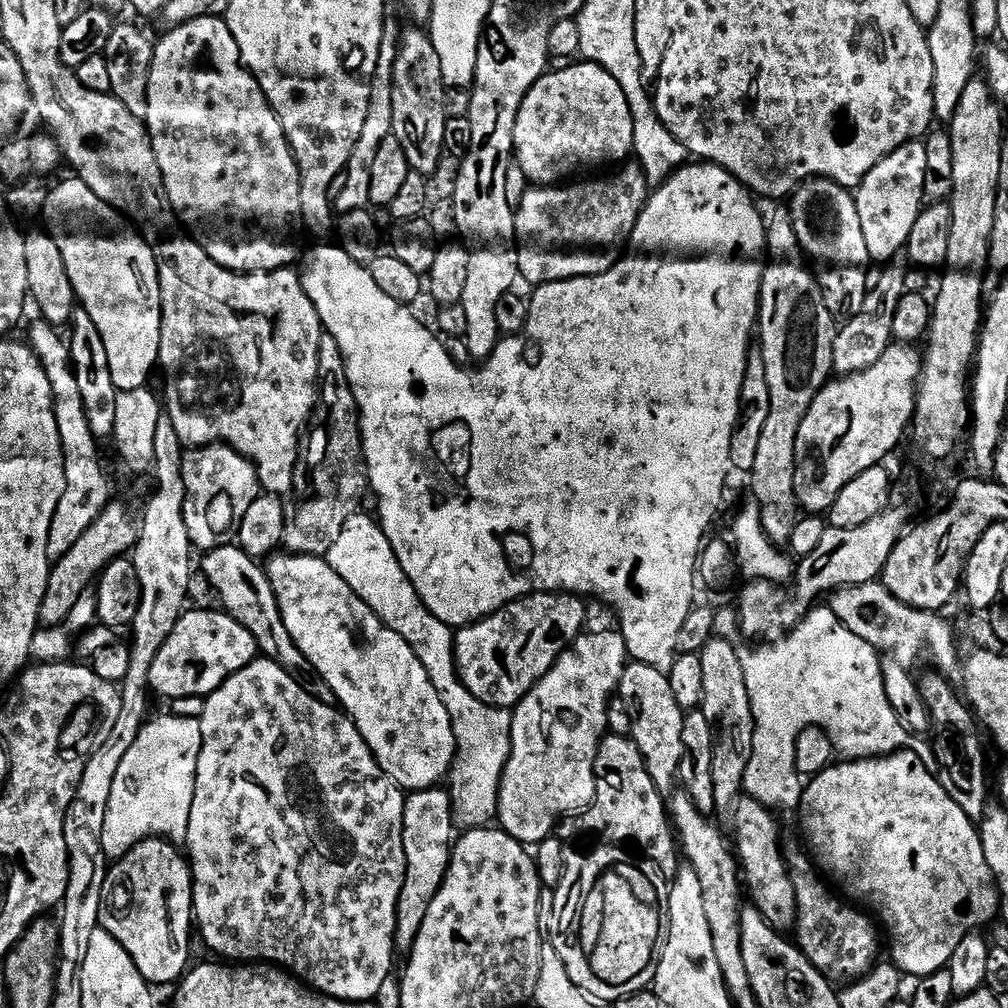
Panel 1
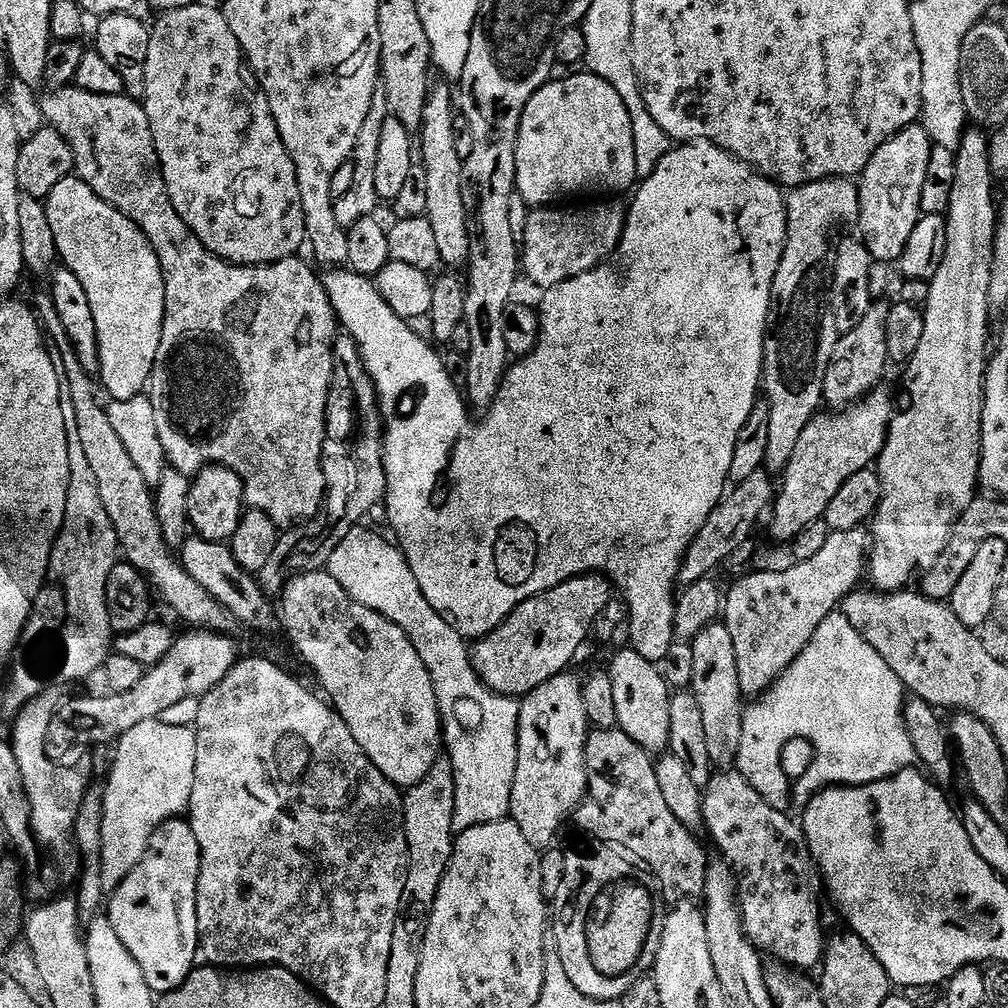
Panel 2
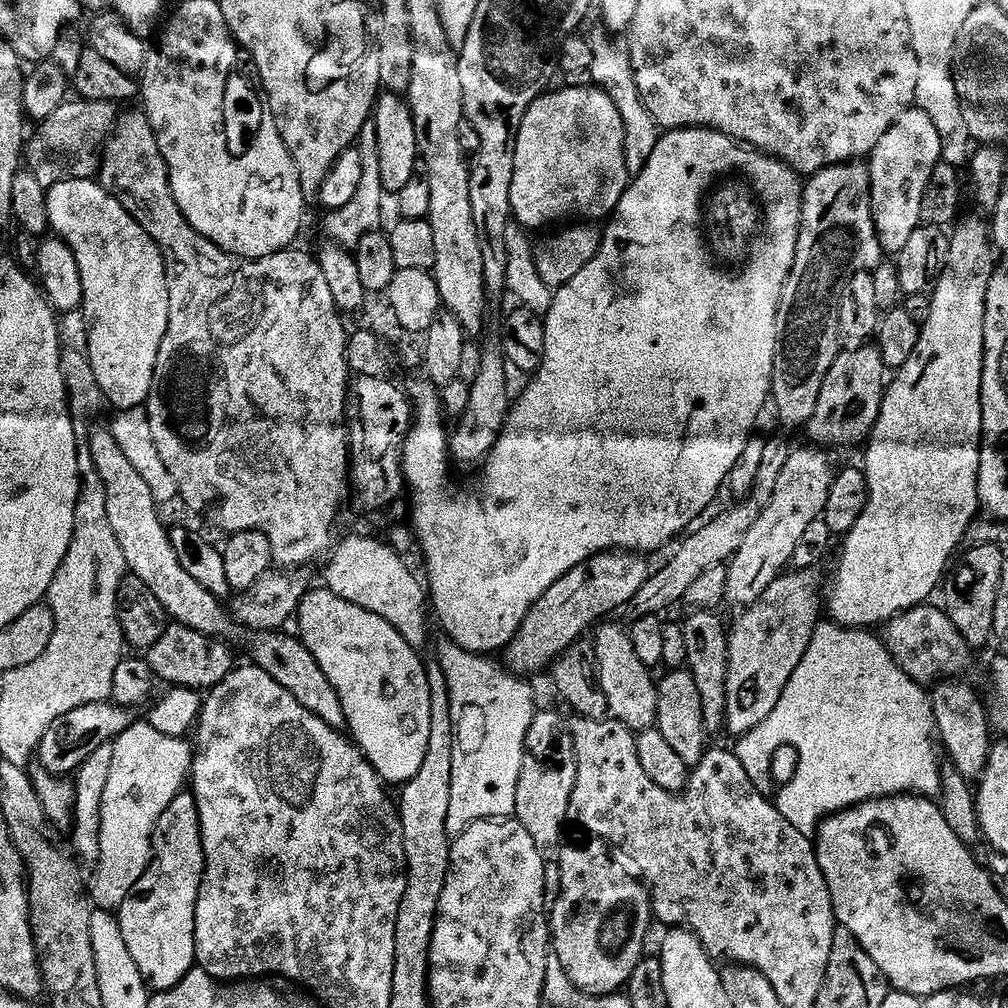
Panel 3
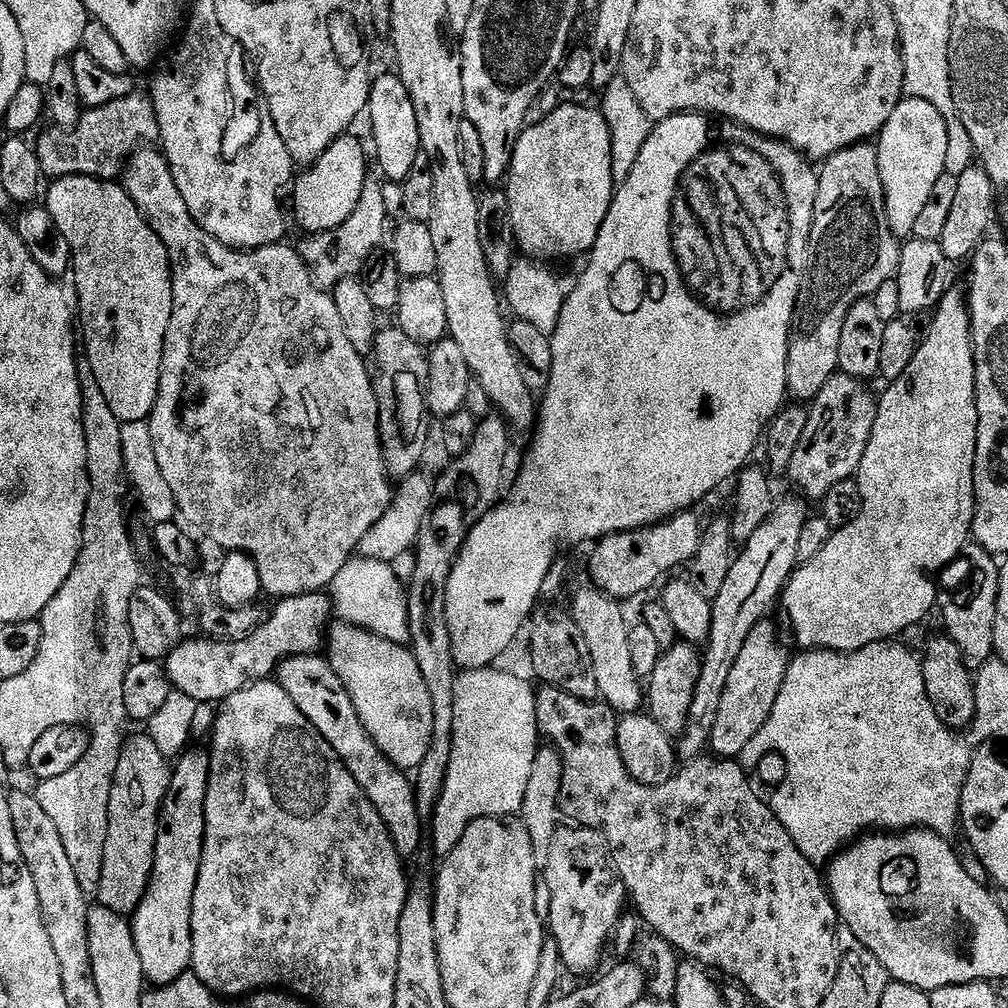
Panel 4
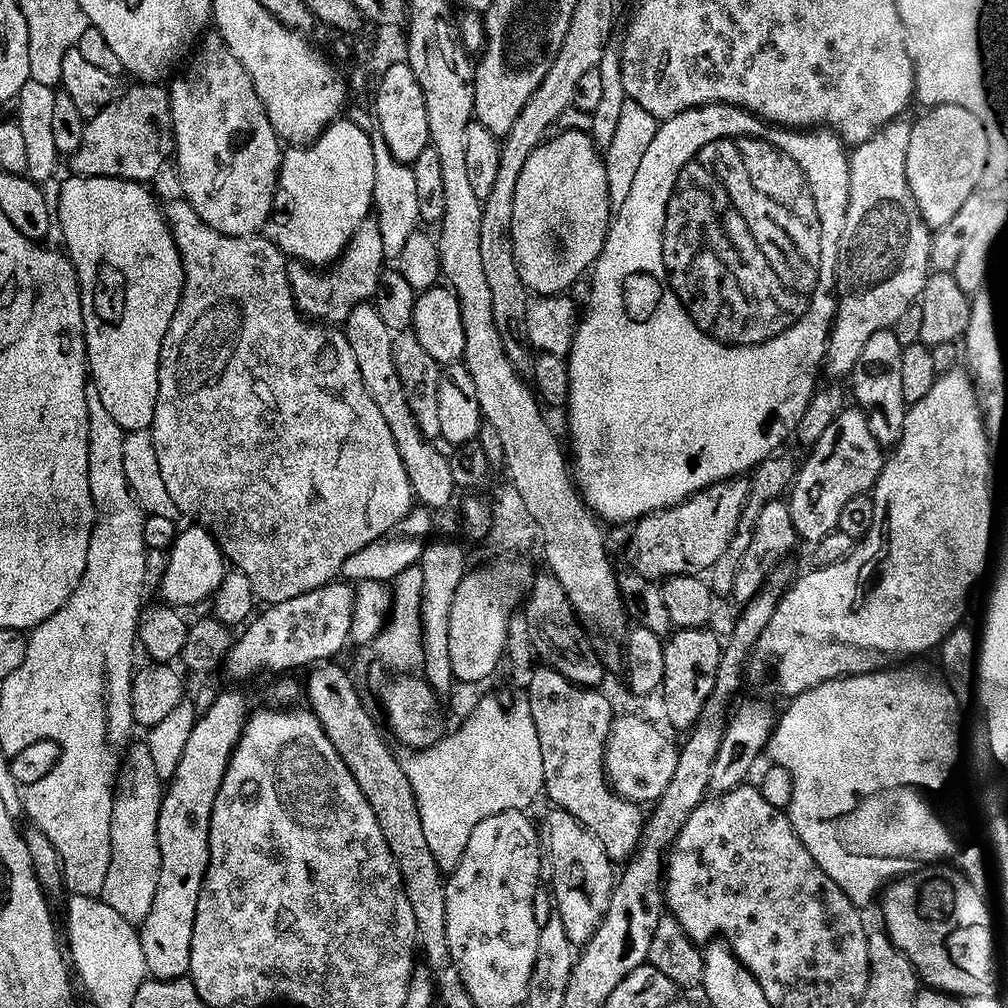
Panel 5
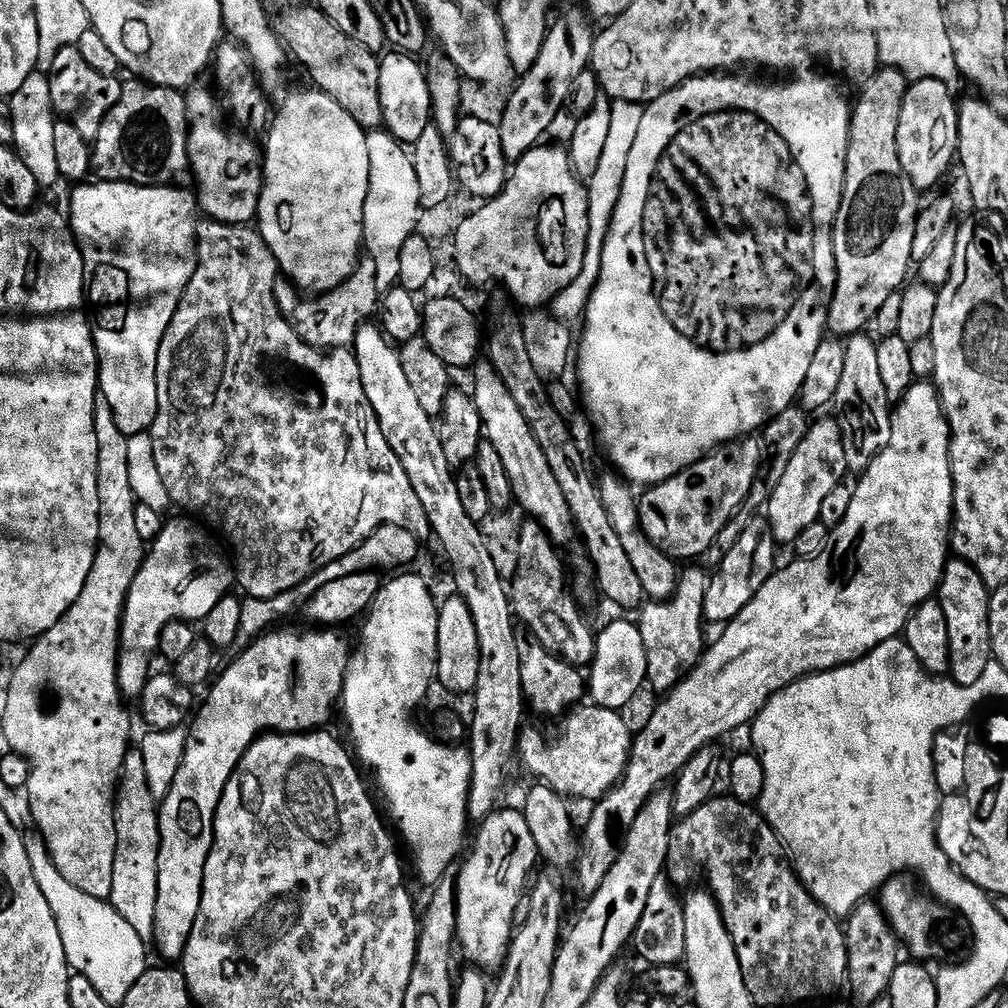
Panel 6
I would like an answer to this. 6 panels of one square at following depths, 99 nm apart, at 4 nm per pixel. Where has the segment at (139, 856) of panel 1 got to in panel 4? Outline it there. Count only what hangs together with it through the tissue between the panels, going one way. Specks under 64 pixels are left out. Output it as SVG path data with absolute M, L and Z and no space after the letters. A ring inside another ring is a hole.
M195 746L189 747L175 761L170 786L166 790L166 798L160 807L152 877L142 902L130 920L133 942L141 959L145 981L152 986L174 982L192 966L192 903L194 902L194 892L198 886L202 846L206 834L206 794L210 782L211 765L211 755L205 749L203 752L202 749L195 748Z

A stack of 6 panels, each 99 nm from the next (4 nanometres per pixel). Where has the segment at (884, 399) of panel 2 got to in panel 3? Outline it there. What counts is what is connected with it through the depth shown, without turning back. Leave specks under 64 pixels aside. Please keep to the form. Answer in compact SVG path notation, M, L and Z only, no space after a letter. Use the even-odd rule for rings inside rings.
M816 446L808 448L797 447L782 469L782 474L774 486L774 498L770 498L770 506L750 526L750 534L742 541L742 546L732 555L727 565L725 601L733 604L736 610L748 608L780 576L785 575L786 569L794 558L794 546L802 534L810 527L810 522L821 519L824 515L826 498L830 494L834 467L828 461L829 453Z

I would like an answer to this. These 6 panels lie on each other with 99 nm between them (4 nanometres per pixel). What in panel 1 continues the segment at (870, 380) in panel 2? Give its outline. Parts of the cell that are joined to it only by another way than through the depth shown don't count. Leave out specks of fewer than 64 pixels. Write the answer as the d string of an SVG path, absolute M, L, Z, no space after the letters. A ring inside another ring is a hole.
M900 262L889 263L885 268L888 269L877 280L875 277L874 283L869 287L862 302L862 310L839 325L832 355L832 370L837 377L849 376L874 366L874 362L878 362L878 358L882 358L882 354L886 354L888 347L894 343L894 310L898 310L898 302L902 302L904 297L903 287L908 268L900 265Z

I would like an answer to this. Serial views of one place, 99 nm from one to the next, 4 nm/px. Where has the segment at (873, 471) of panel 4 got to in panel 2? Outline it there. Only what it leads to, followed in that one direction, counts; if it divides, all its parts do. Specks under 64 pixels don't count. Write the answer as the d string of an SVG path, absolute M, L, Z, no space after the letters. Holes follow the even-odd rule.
M984 130L965 131L960 147L956 149L956 169L954 170L954 190L950 193L950 206L946 213L948 225L946 226L946 254L942 254L942 266L938 266L938 274L930 284L930 296L922 307L924 314L924 329L922 330L922 343L918 350L914 350L914 358L906 365L908 373L904 376L904 388L908 391L908 409L905 412L897 411L892 417L888 427L888 437L884 448L880 452L878 461L878 475L880 477L880 505L876 514L870 521L870 555L868 558L867 575L872 576L871 587L878 592L894 593L909 587L912 579L931 570L938 562L942 550L946 550L946 542L950 542L952 531L960 516L970 506L970 502L977 497L980 484L980 431L982 430L982 414L984 413L984 373L986 361L990 356L990 340L988 344L988 316L990 317L990 274L994 262L994 238L996 237L996 217L998 203L996 192L992 189L994 175L990 166L988 153L989 133Z

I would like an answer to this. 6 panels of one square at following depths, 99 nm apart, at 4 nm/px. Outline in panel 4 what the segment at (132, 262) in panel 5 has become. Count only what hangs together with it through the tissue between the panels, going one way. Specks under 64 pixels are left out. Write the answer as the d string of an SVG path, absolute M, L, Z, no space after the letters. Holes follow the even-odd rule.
M62 176L55 182L49 183L46 188L46 207L48 213L54 218L54 222L58 226L58 230L62 230L62 238L66 238L66 242L70 242L70 250L72 251L72 270L71 275L76 276L76 296L74 292L74 300L78 305L78 312L84 315L84 336L82 332L82 348L88 351L88 365L87 367L94 374L94 378L98 378L98 386L102 386L102 394L106 394L106 406L110 406L110 410L114 410L114 414L120 419L121 424L129 424L130 422L138 422L139 420L147 420L154 410L154 402L158 398L158 382L160 381L160 367L162 366L162 354L164 353L164 339L166 338L166 330L170 326L170 318L172 317L172 263L168 261L168 251L164 243L158 238L158 234L154 234L154 230L142 218L142 214L138 210L138 206L134 206L134 202L130 198L128 191L124 189L123 183L113 182L111 180L98 180L94 176Z

